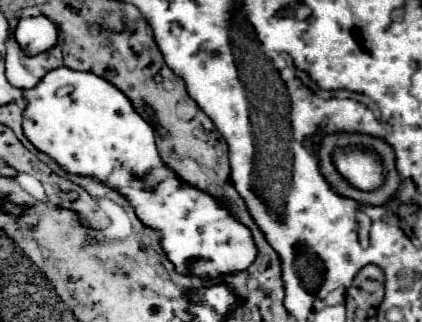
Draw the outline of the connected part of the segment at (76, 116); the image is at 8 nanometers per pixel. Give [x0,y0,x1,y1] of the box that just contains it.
[23,67,161,183]

